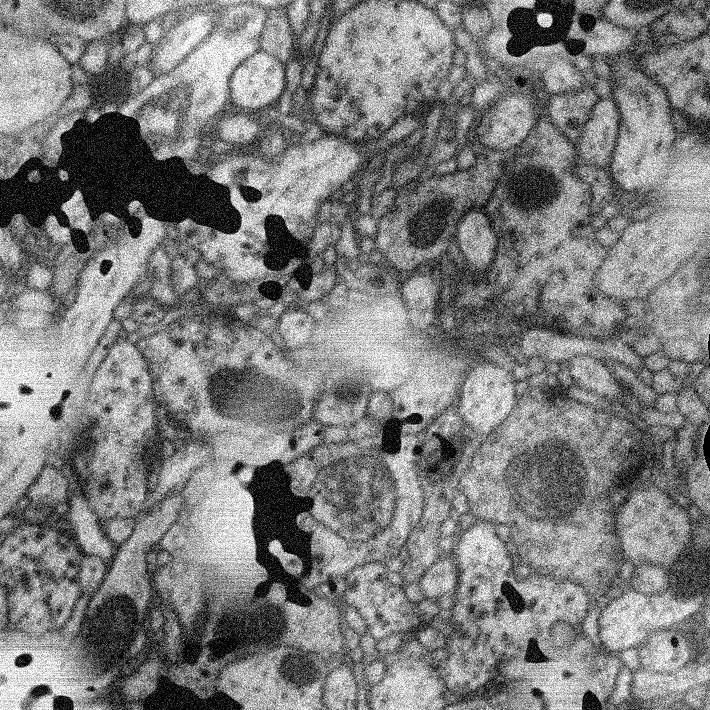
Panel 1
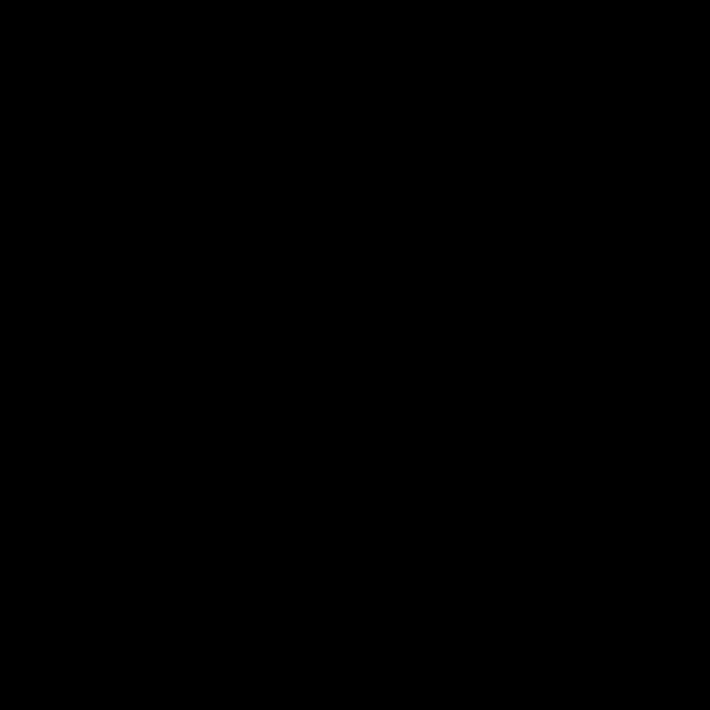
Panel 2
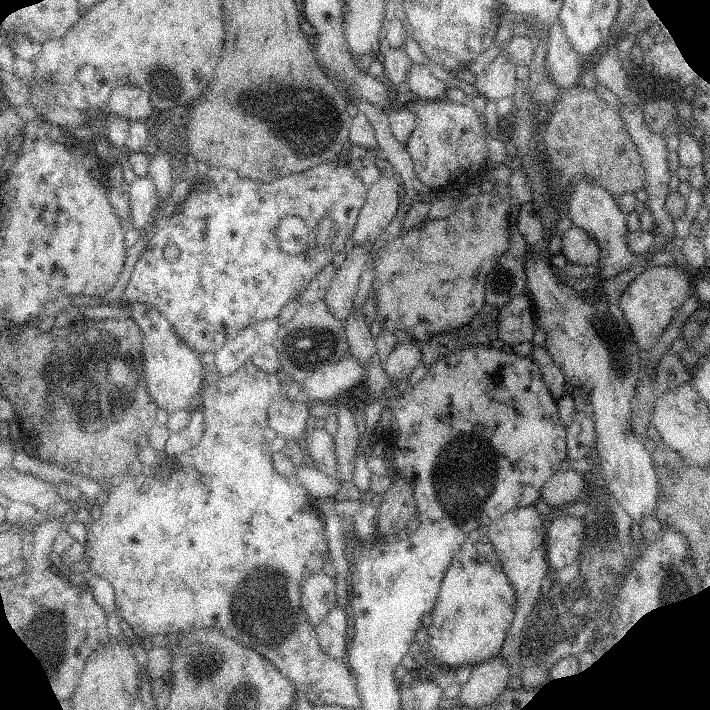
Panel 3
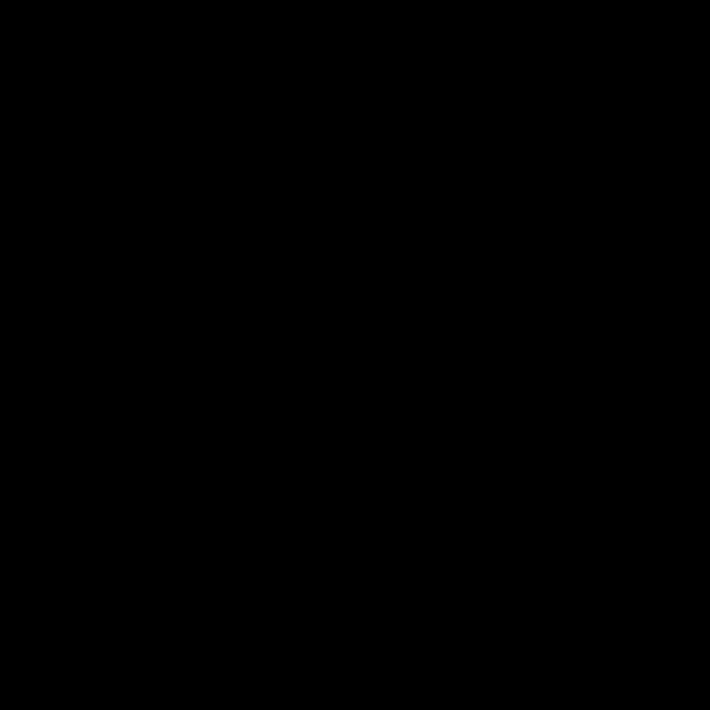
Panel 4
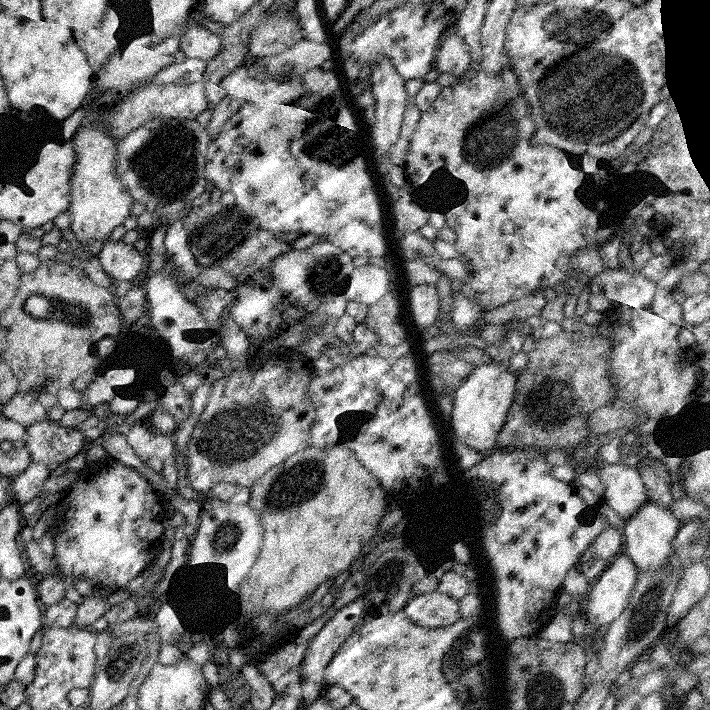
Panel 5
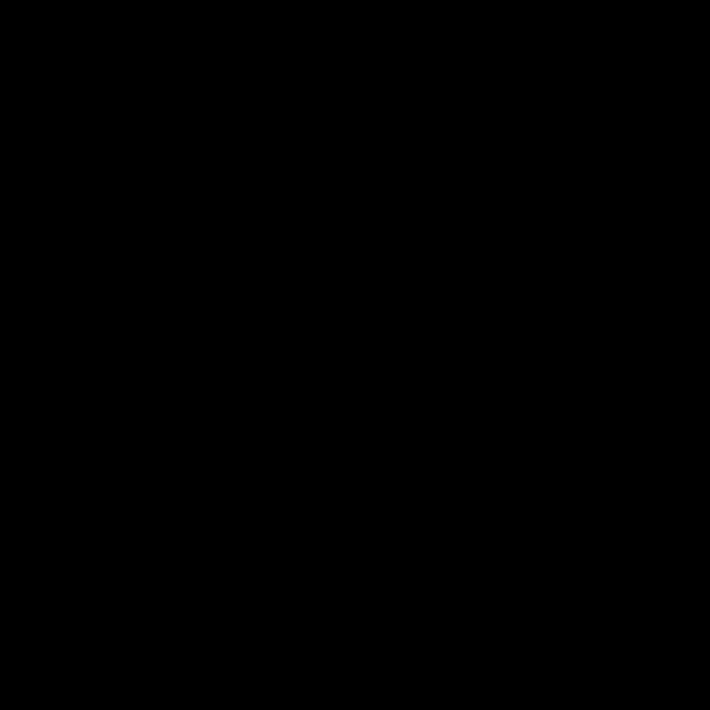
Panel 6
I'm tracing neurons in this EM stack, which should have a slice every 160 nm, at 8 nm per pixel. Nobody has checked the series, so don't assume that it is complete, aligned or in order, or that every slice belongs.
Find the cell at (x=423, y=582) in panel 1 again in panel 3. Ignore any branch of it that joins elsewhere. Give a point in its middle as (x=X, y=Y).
(x=142, y=194)

